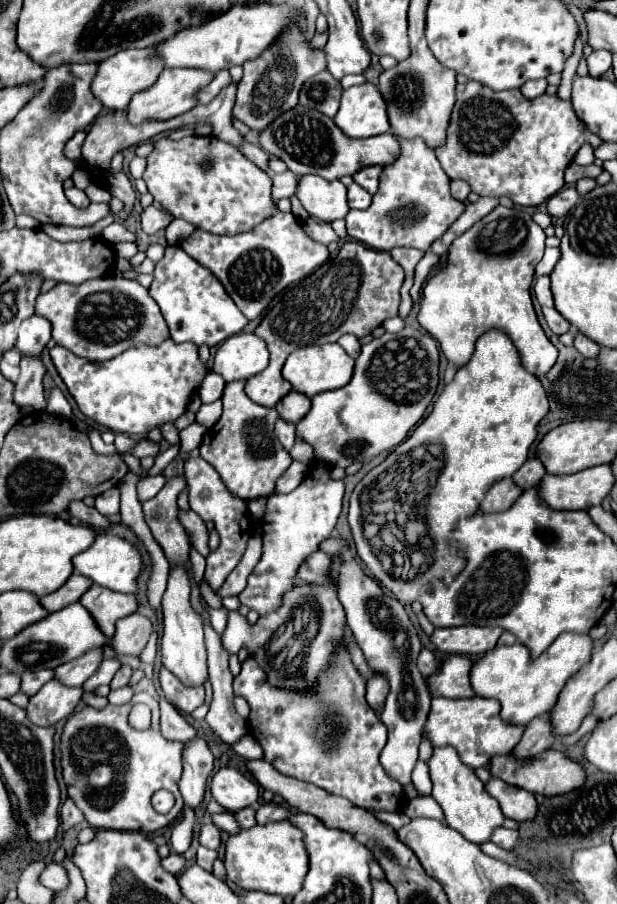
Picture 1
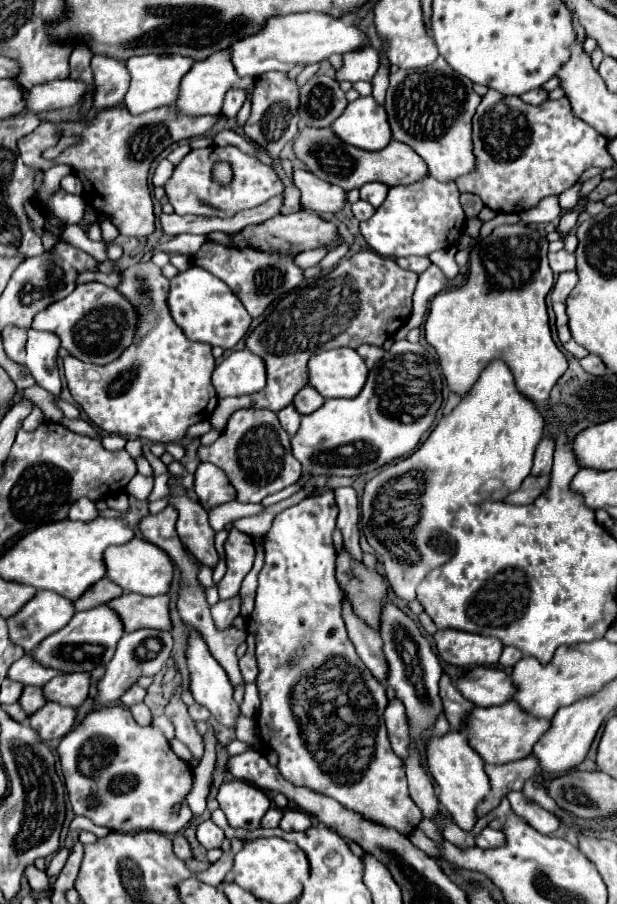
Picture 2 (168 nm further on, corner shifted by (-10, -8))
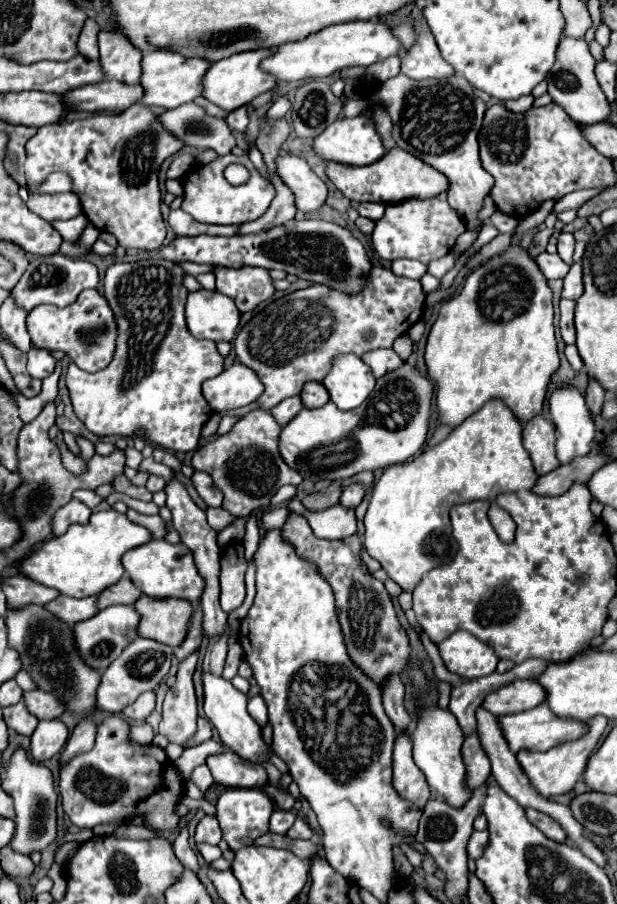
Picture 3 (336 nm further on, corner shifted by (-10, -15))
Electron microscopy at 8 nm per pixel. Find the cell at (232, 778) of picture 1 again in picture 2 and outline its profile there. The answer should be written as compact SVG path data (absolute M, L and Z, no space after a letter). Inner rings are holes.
M232 780L222 784L216 798L228 818L228 824L232 828L246 830L260 828L260 820L272 804L264 790L244 780Z

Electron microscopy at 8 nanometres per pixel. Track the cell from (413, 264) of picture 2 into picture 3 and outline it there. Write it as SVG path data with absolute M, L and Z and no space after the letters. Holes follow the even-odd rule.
M396 259L392 263L392 271L396 275L408 277L408 279L420 279L422 275L426 275L426 265L418 263L418 261L412 261L412 259Z

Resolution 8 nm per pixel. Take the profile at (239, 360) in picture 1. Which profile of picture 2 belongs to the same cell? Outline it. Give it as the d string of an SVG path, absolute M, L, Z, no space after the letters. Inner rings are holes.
M248 350L232 352L216 366L212 374L212 384L218 398L260 392L266 384L264 362L260 360L260 356Z

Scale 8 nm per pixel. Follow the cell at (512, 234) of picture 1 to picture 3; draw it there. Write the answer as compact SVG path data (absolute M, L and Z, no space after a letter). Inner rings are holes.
M510 245L504 253L500 255L494 255L492 259L484 261L482 265L478 265L470 275L468 279L464 281L464 287L462 291L452 297L450 301L444 301L442 307L440 307L440 313L438 313L438 319L434 321L430 333L428 333L428 343L426 343L426 353L424 353L424 359L426 359L426 367L428 367L428 375L430 379L434 381L436 385L436 405L438 405L438 413L440 413L440 423L446 423L450 427L456 427L460 425L466 417L470 417L472 413L476 413L476 409L480 409L486 401L498 397L502 399L510 409L512 413L522 421L530 421L532 417L540 415L542 407L544 407L544 399L546 399L546 391L548 391L548 383L550 383L550 377L558 371L560 367L560 357L558 357L558 351L556 351L556 337L554 337L554 329L552 329L552 289L548 285L548 281L544 279L540 267L534 263L534 257L530 255L528 249L520 247L520 245Z

